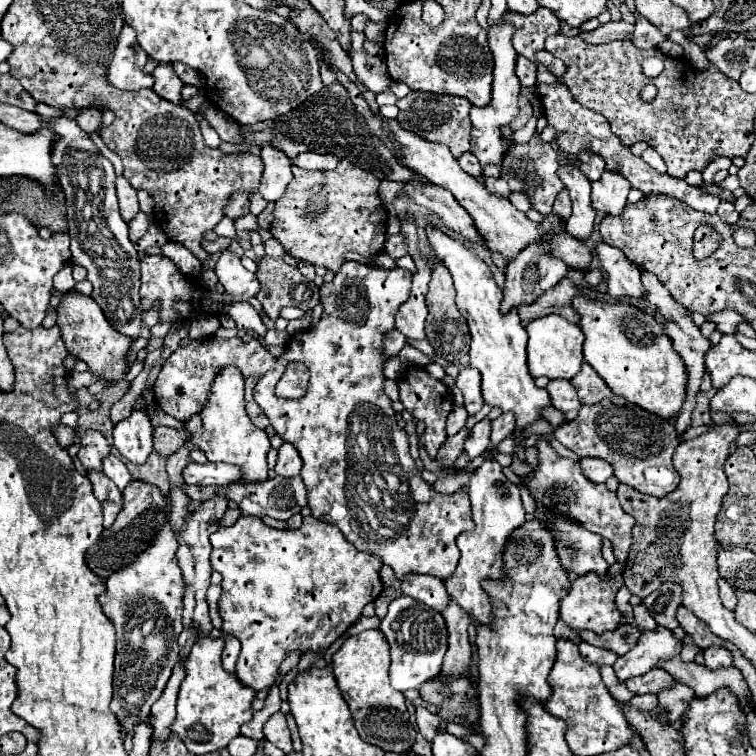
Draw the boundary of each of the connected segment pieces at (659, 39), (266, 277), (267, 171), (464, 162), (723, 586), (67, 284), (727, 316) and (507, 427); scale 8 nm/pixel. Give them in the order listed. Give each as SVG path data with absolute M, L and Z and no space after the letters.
M634 11L634 35L632 35L632 43L640 49L652 49L652 47L658 47L658 43L664 43L668 40L665 35L662 35L654 25L650 25L642 15L638 15Z
M260 259L256 277L262 285L256 297L272 321L284 307L298 307L308 311L314 309L320 301L320 291L314 281L306 279L298 267L288 265L284 259Z
M270 145L262 147L260 157L264 161L264 173L260 179L258 193L266 201L278 201L292 179L292 171L290 171L292 161L286 159L286 155L282 151L278 151L276 147L270 147Z
M470 151L462 153L462 157L458 159L458 163L460 163L460 167L462 167L466 173L470 173L470 175L474 175L474 177L478 177L478 175L482 173L482 167L480 167L478 159L476 159Z
M720 579L720 581L718 581L718 585L720 585L720 599L722 599L724 607L734 609L734 607L736 607L736 595L734 595L732 587L730 587L724 579Z
M68 263L66 267L62 267L56 275L54 275L54 287L58 293L66 293L70 289L74 289L74 279L72 279L72 263Z
M720 311L720 313L714 313L708 317L710 321L714 321L718 325L718 331L722 331L724 335L732 335L736 331L736 325L742 323L742 315L738 315L736 311Z
M502 413L496 421L492 421L492 445L496 447L506 435L510 435L514 431L514 415L512 413Z

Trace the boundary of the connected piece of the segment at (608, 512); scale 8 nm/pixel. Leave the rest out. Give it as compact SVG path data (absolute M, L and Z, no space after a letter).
M538 441L536 447L538 447L538 453L540 453L536 473L530 475L530 477L524 477L526 485L530 487L532 497L538 503L542 503L550 509L558 509L562 515L570 515L572 519L580 521L582 525L586 525L588 531L594 531L594 533L610 539L616 561L624 563L626 557L628 557L628 547L632 543L630 531L634 527L634 517L630 517L620 507L620 503L616 499L616 493L608 491L606 485L596 485L596 483L588 481L582 475L578 461L556 455L556 451L546 441Z

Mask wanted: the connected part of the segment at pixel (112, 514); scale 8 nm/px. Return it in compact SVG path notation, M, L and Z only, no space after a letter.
M104 503L102 507L104 507L104 529L108 529L114 523L116 515L120 513L120 507L114 503Z

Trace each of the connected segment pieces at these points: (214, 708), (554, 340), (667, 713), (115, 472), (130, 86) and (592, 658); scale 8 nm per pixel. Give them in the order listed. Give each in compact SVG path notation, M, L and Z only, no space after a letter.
M198 639L186 659L186 679L180 685L176 721L172 731L184 741L190 753L204 755L218 749L224 749L232 739L240 735L240 727L250 721L250 705L256 691L242 685L236 675L230 675L222 669L222 649L224 639Z
M546 315L534 319L526 325L528 331L528 367L532 377L548 377L548 379L572 379L584 361L582 343L584 335L576 323L570 323L558 315Z
M674 679L670 689L662 689L662 693L658 693L658 713L652 713L652 717L658 717L664 723L676 723L694 697L694 689Z
M108 455L108 457L104 459L104 467L102 467L102 471L104 471L106 477L110 477L110 479L116 483L116 487L118 487L120 491L132 481L132 475L128 473L124 461L118 459L116 455Z
M124 23L124 29L120 33L114 59L108 67L108 81L118 89L138 91L142 87L152 87L154 77L144 73L148 57L146 51L138 45L134 29Z
M586 641L580 643L580 653L582 653L590 663L594 663L594 665L598 665L598 667L602 667L602 665L614 665L614 661L618 659L616 653L610 653L608 649L598 649L598 647L594 647L594 645L586 643Z

